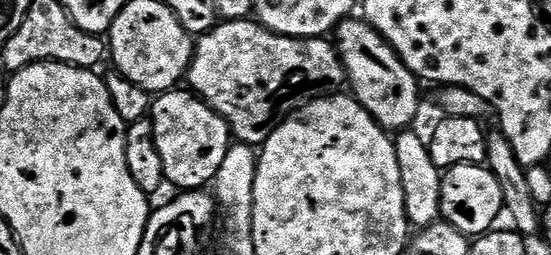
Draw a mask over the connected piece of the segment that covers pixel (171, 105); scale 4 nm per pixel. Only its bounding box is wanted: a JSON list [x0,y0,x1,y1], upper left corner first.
[151,91,230,190]

